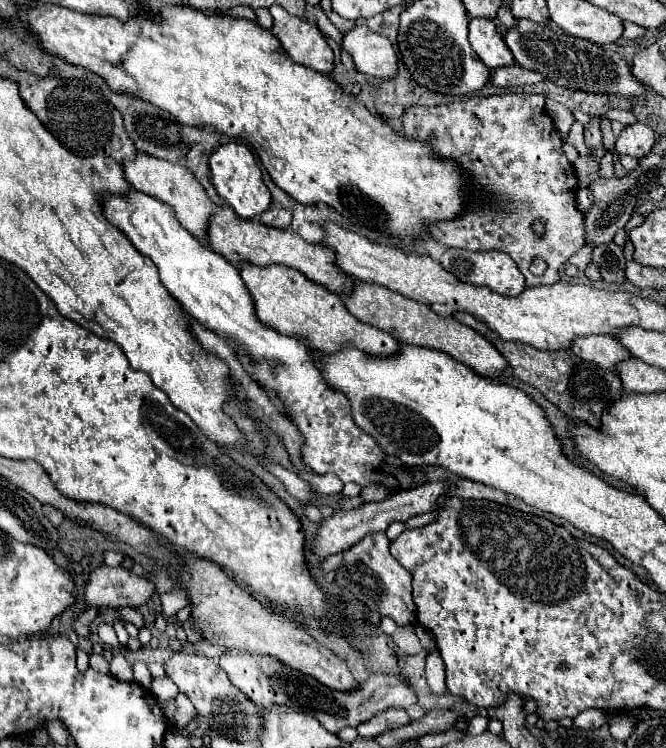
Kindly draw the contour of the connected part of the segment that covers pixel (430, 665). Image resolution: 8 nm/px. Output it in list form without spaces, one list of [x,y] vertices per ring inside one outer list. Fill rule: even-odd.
[[[431,652],[427,656],[425,672],[427,672],[429,688],[435,692],[445,692],[445,664],[443,664],[443,658],[439,652]]]

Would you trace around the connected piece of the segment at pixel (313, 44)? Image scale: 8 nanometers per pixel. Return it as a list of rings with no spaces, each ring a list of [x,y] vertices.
[[[271,6],[271,14],[275,18],[271,32],[279,38],[293,62],[317,72],[333,72],[333,50],[315,24],[309,24],[299,16],[291,16],[281,6]]]

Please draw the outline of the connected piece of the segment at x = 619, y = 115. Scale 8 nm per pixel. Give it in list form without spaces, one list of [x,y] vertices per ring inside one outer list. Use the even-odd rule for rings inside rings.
[[[609,110],[609,112],[607,112],[607,118],[609,118],[609,120],[617,120],[617,122],[621,122],[623,126],[629,126],[629,124],[637,122],[631,110]]]

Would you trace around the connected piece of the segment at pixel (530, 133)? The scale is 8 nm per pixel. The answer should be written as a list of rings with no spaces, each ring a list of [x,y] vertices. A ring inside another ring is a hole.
[[[505,92],[495,96],[473,96],[467,100],[455,100],[451,104],[439,106],[411,106],[403,116],[403,134],[411,138],[429,140],[433,152],[439,156],[447,156],[457,160],[471,178],[471,184],[485,192],[485,200],[477,198],[471,208],[451,220],[439,222],[429,228],[429,238],[445,244],[449,248],[467,248],[467,250],[499,250],[509,254],[515,264],[521,268],[521,274],[527,280],[527,286],[553,284],[559,282],[559,272],[565,262],[585,246],[585,222],[583,212],[577,208],[575,192],[579,180],[575,176],[575,168],[569,164],[563,148],[561,136],[553,124],[553,120],[545,112],[545,98],[541,94],[529,92]],[[533,222],[545,222],[545,236],[535,236]],[[533,258],[541,258],[547,262],[547,270],[543,276],[533,276],[529,266]]]

